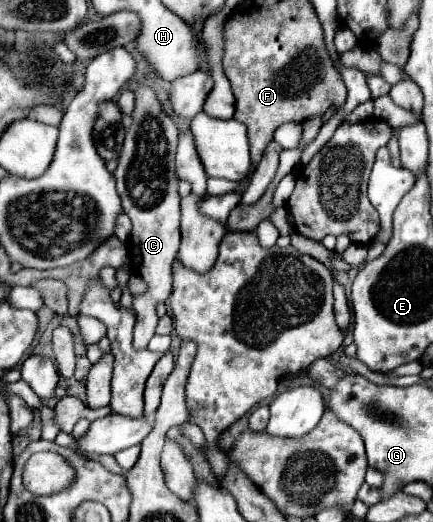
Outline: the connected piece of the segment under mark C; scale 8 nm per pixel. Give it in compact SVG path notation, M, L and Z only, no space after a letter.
M139 83L135 89L135 109L131 113L131 127L127 129L125 145L121 149L119 165L115 169L117 191L123 199L123 209L133 223L129 249L131 261L135 261L137 273L145 279L147 291L133 299L133 309L137 313L137 325L133 333L133 345L143 349L149 339L155 335L157 313L155 307L165 303L171 293L171 263L179 251L179 191L177 191L177 173L175 173L175 149L177 149L177 125L163 111L163 105L157 97L157 91L145 83Z

